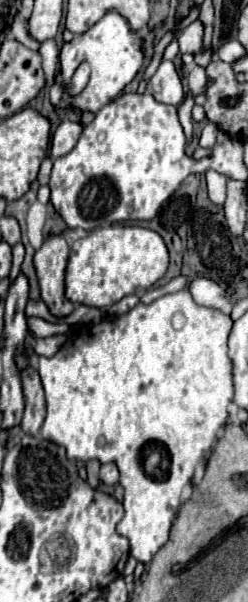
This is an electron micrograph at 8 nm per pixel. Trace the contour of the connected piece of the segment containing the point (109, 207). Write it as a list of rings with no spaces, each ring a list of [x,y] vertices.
[[[123,93],[83,127],[73,151],[53,161],[51,203],[73,229],[95,229],[99,223],[127,219],[149,221],[193,171],[201,167],[185,153],[177,107],[157,103],[149,93]]]

